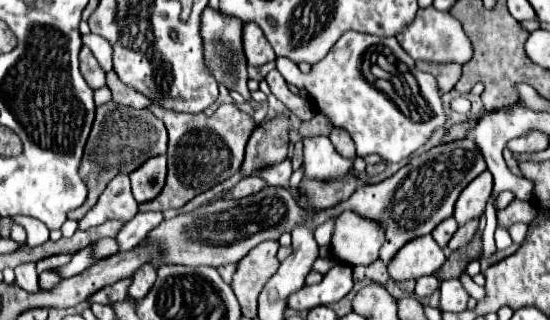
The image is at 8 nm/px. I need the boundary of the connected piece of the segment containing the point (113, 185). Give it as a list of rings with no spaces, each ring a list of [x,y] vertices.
[[[130,177],[128,179],[112,179],[98,203],[80,219],[80,229],[86,231],[90,227],[102,225],[108,219],[118,219],[122,223],[130,221],[138,213],[138,203],[132,197]]]

